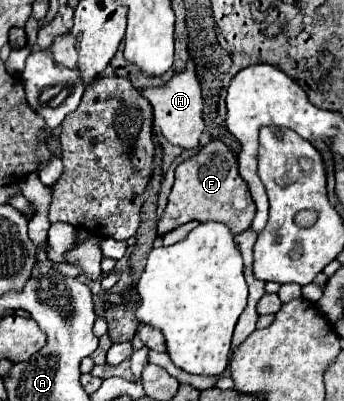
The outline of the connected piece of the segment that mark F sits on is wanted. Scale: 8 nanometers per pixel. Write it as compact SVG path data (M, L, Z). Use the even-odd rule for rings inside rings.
M210 141L194 157L186 159L176 169L176 181L168 197L168 205L158 221L158 235L188 223L188 221L222 221L236 235L246 231L254 219L256 205L250 197L246 181L238 173L238 159L222 141Z

